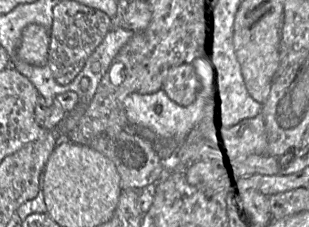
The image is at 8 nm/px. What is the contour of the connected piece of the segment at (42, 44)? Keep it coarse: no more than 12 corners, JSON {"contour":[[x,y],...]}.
{"contour":[[29,24],[16,56],[30,65],[47,63],[49,31]]}

